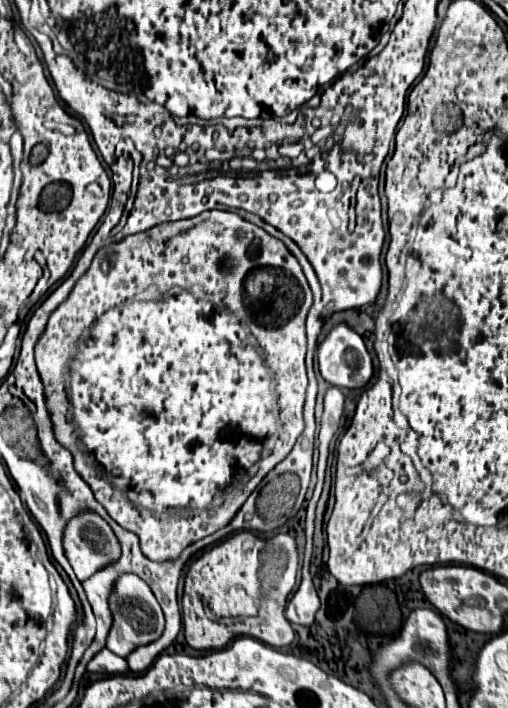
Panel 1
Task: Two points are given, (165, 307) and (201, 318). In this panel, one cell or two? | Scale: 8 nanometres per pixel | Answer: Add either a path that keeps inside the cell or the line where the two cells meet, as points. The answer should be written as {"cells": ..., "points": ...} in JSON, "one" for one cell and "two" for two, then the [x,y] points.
{"cells":"one","points":[[196,326]]}

